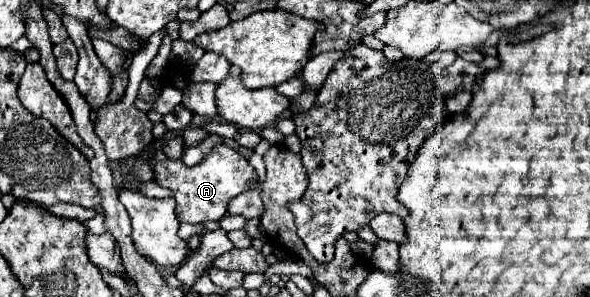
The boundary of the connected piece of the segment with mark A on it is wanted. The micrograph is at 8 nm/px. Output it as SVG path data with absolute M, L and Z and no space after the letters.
M220 144L200 164L192 168L186 166L182 160L160 160L154 168L154 180L174 192L176 214L180 222L196 224L210 220L218 222L224 216L228 202L238 194L250 190L250 182L258 182L258 174L252 164L244 160L238 152Z

